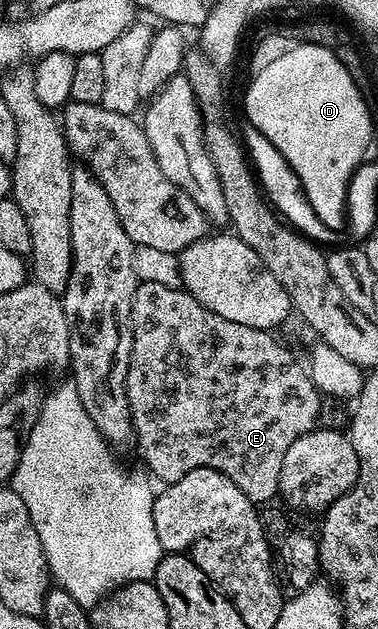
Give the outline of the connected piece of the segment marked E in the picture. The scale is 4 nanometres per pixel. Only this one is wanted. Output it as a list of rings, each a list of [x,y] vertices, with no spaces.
[[[143,281],[136,287],[136,295],[132,299],[132,315],[130,326],[134,332],[134,342],[130,352],[130,366],[126,376],[126,394],[128,407],[134,424],[134,436],[137,448],[142,448],[142,457],[146,465],[162,480],[162,483],[179,481],[188,475],[188,471],[196,471],[200,467],[208,467],[228,475],[244,495],[255,503],[270,503],[279,496],[280,467],[284,467],[284,451],[300,439],[300,435],[309,433],[319,424],[318,412],[322,409],[323,398],[314,380],[310,378],[305,368],[298,366],[298,361],[274,338],[273,332],[256,327],[244,327],[244,323],[232,323],[232,319],[224,319],[216,315],[216,311],[208,311],[208,307],[201,305],[192,294],[179,287],[164,287],[164,283],[148,283]]]

